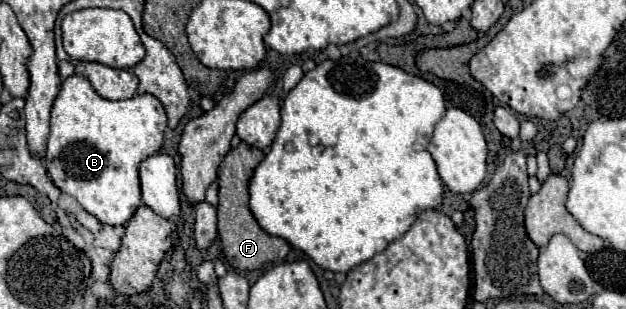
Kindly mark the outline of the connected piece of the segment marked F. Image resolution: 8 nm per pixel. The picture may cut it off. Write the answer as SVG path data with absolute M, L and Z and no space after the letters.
M240 143L236 149L232 149L224 161L220 163L218 169L218 179L220 179L220 191L218 191L218 235L220 235L220 243L222 243L222 253L224 259L230 267L234 267L236 271L254 271L260 269L268 263L274 263L276 259L284 259L290 251L290 245L280 239L280 237L272 237L268 235L254 219L250 205L248 205L248 185L250 185L250 177L256 169L256 165L264 159L264 151L256 149L252 151L250 145Z

